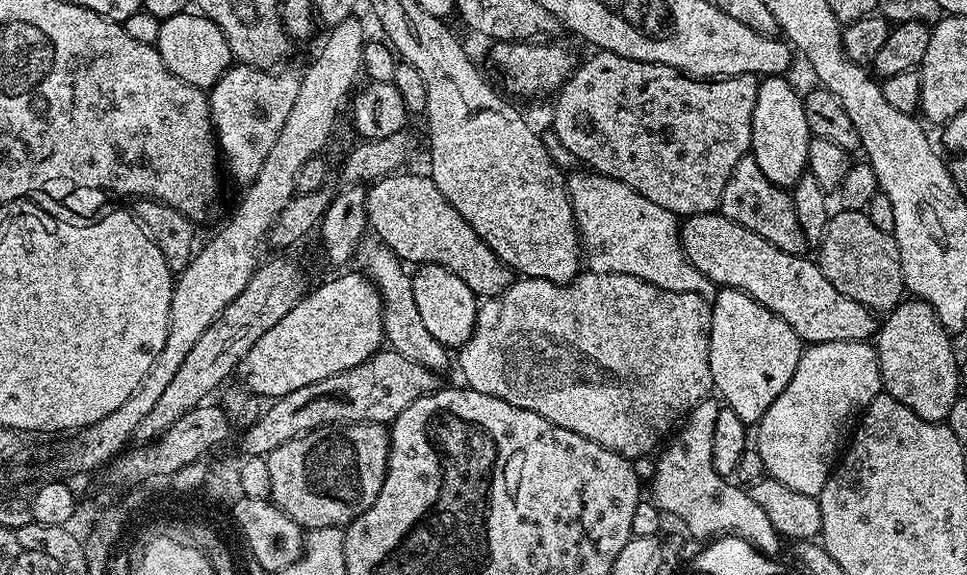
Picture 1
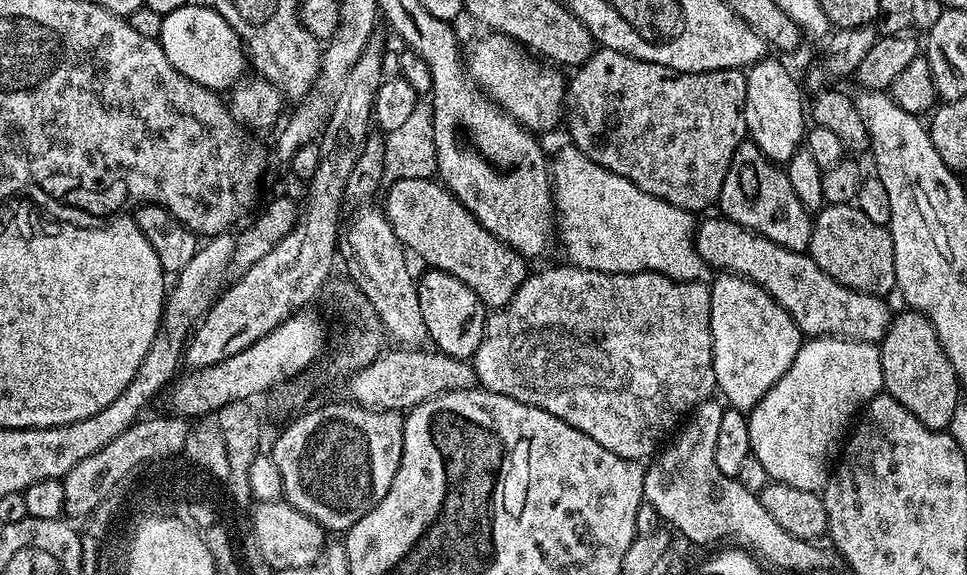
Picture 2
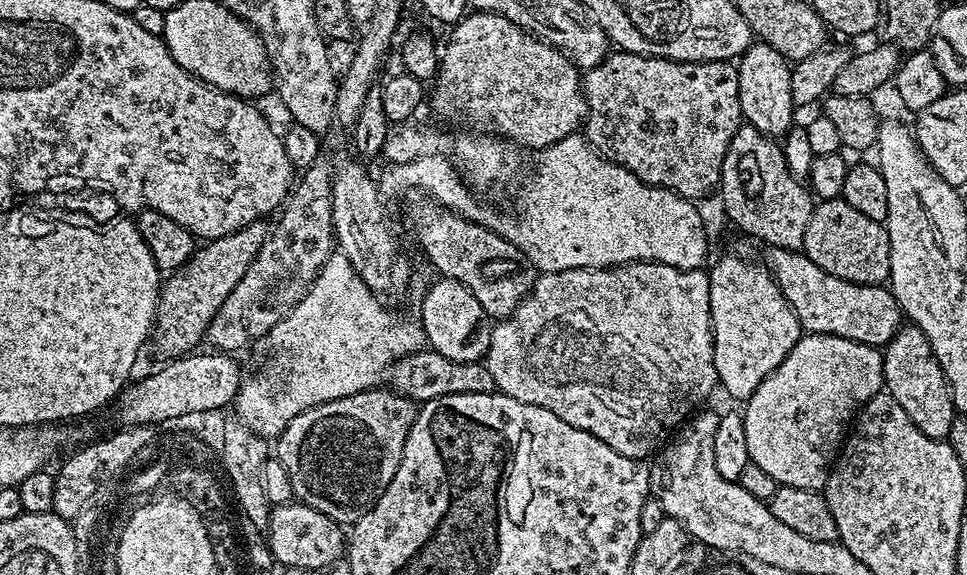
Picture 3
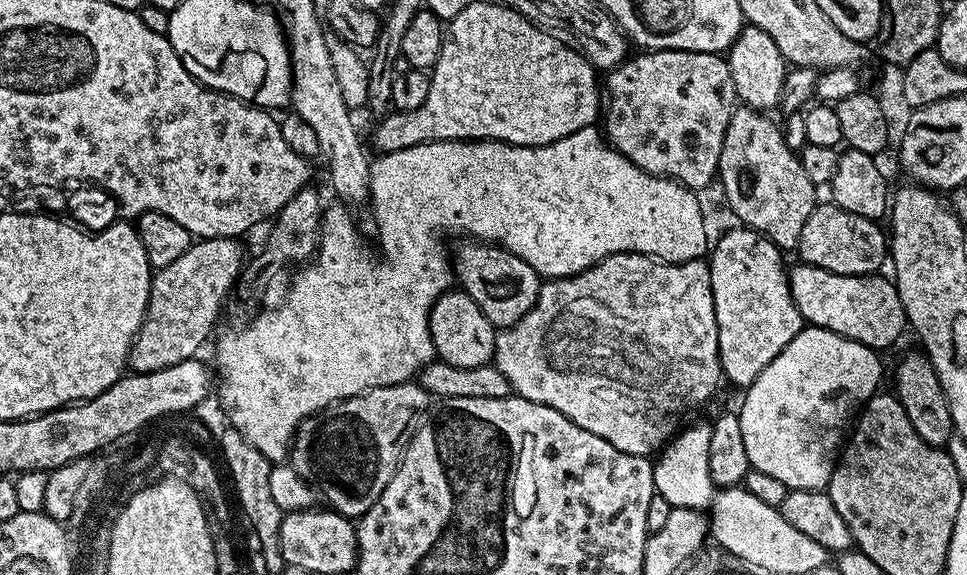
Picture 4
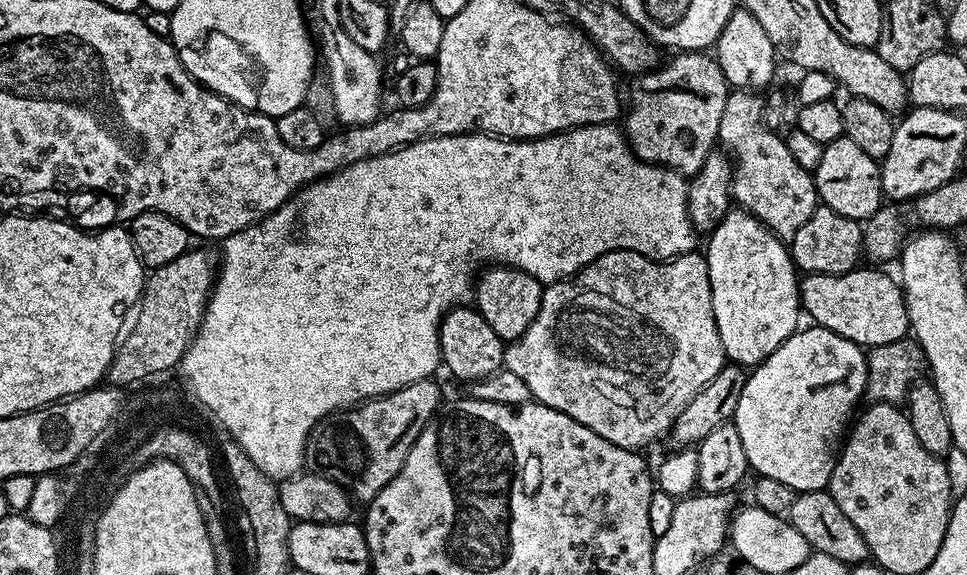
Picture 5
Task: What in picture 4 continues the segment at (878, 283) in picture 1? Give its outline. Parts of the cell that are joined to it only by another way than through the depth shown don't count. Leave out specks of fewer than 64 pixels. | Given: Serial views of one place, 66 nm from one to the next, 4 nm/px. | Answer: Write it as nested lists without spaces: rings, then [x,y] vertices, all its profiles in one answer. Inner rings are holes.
[[[820,202],[810,218],[806,218],[806,226],[802,226],[795,251],[800,252],[799,259],[803,263],[830,270],[830,274],[870,276],[883,269],[880,267],[886,264],[890,252],[885,229],[883,232],[880,226],[877,221],[862,218],[862,214],[850,214],[850,210],[842,210],[842,206],[837,204]]]

